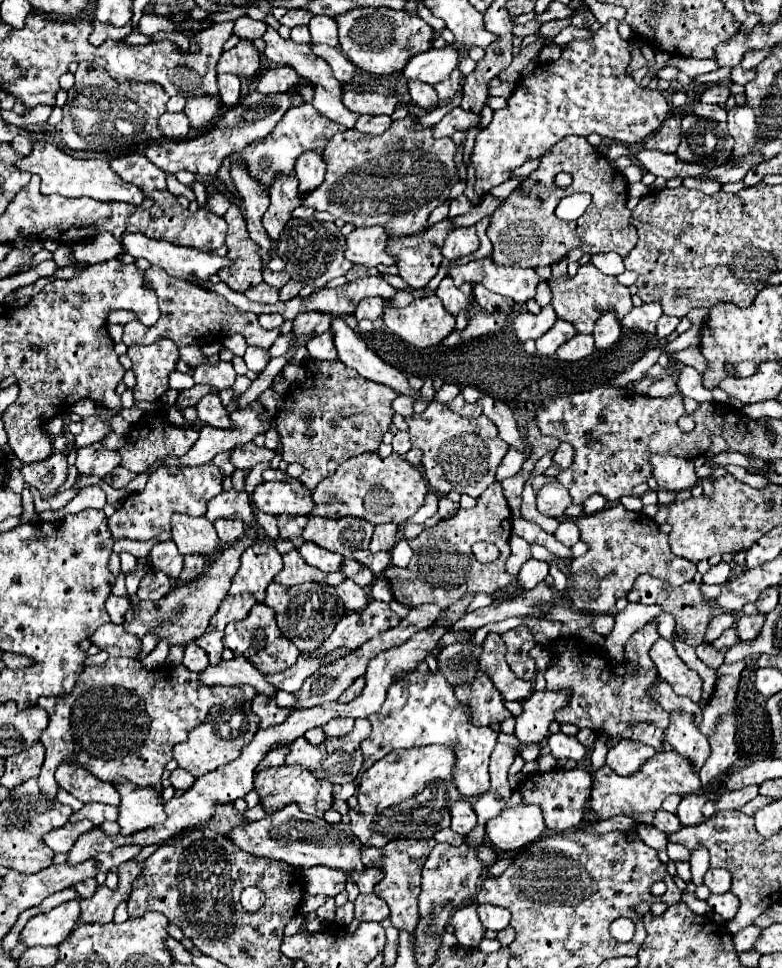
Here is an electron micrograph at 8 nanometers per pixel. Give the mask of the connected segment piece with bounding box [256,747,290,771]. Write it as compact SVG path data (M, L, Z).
M280 747L280 749L270 751L268 757L264 757L264 761L260 761L260 765L258 765L256 771L260 771L260 769L268 769L268 767L280 767L280 765L284 765L284 759L286 759L288 751L290 751L288 747Z

